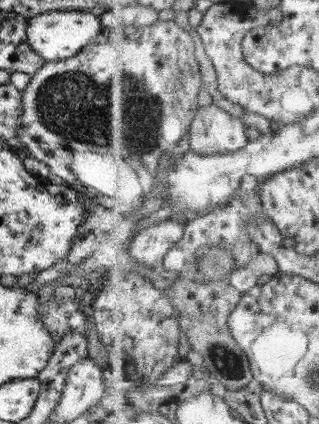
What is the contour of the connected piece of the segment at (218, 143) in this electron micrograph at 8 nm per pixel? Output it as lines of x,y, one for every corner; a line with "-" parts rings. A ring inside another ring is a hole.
213,102
197,110
188,135
190,150
200,156
234,153
249,143
244,121

